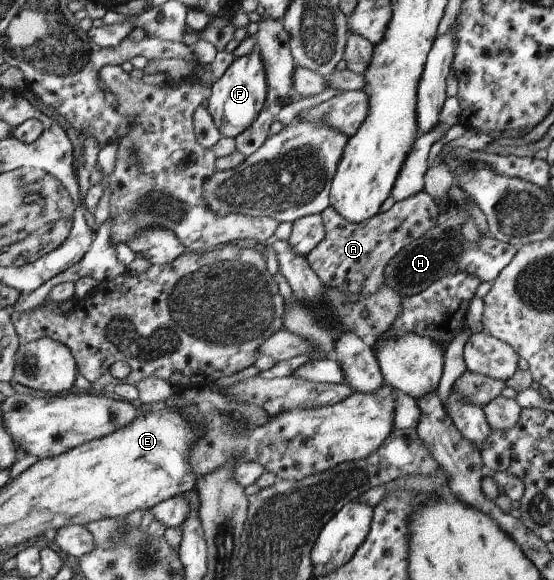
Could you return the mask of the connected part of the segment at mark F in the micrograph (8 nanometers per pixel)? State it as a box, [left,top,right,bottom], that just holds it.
[208,47,267,138]

